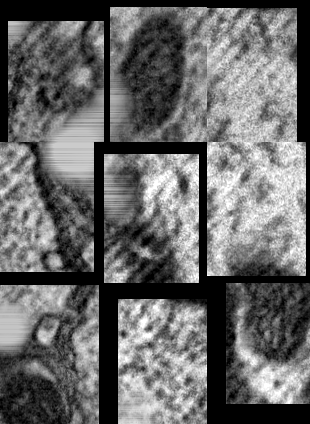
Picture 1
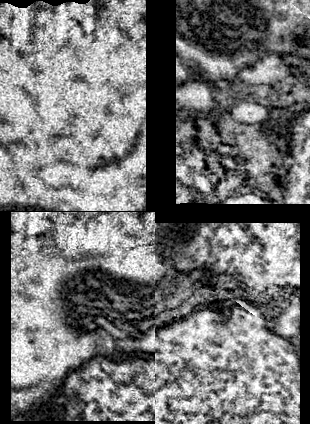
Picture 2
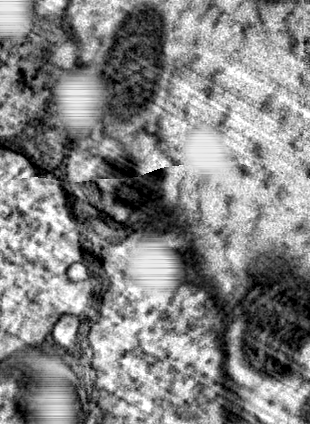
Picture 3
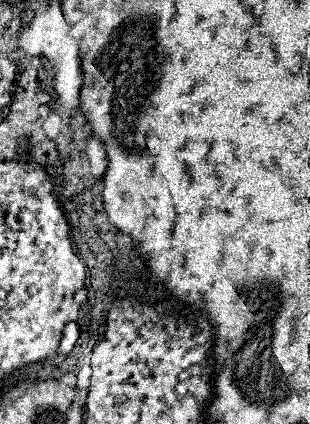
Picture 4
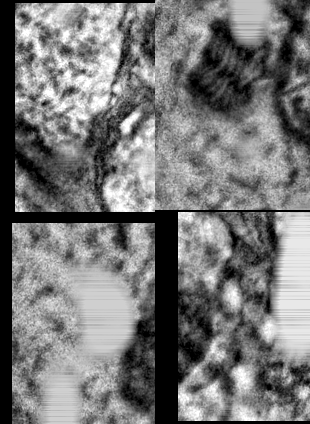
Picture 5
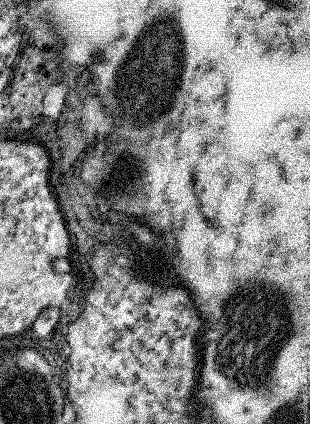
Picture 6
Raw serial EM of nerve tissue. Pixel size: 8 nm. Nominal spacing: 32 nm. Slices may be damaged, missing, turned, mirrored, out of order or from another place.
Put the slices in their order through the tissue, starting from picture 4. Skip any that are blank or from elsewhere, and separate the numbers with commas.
4, 5, 2, 6, 1, 3

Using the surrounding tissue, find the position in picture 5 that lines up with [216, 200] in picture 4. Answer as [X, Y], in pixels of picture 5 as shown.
[241, 192]

